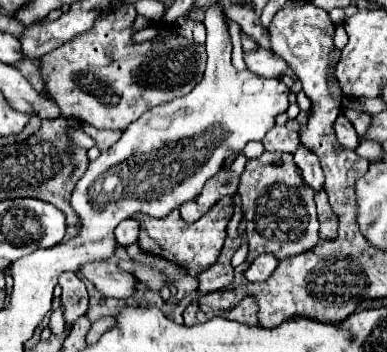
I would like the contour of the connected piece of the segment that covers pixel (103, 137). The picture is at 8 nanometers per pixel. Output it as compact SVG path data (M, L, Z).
M82 123L80 125L80 129L86 133L86 135L90 135L94 141L96 141L96 147L100 149L100 151L108 151L116 141L118 141L118 137L120 137L120 133L118 131L106 131L106 129L96 129L96 127L92 127L92 125L88 125L88 123Z

